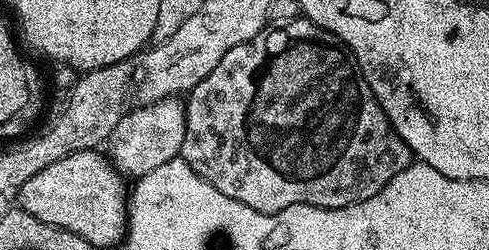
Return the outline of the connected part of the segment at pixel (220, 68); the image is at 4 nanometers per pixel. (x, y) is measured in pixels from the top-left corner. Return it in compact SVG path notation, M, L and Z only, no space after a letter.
M305 16L292 20L292 24L284 24L284 28L270 26L261 30L252 40L244 44L236 44L236 48L232 48L228 56L224 56L224 60L220 60L220 64L216 64L216 68L212 68L212 72L208 72L208 76L204 76L204 80L200 80L200 84L196 84L194 89L189 91L184 105L186 131L180 155L182 159L201 178L208 180L208 184L224 192L224 196L232 196L232 200L240 200L240 204L246 204L248 208L256 208L256 212L263 215L275 214L284 208L293 206L319 206L325 210L335 210L369 198L374 199L376 192L380 192L380 188L384 188L384 184L388 184L392 176L404 172L404 168L412 165L412 155L408 144L404 144L402 137L392 128L372 88L368 88L358 67L358 61L354 58L354 53L332 32L320 28L315 22L309 22Z

